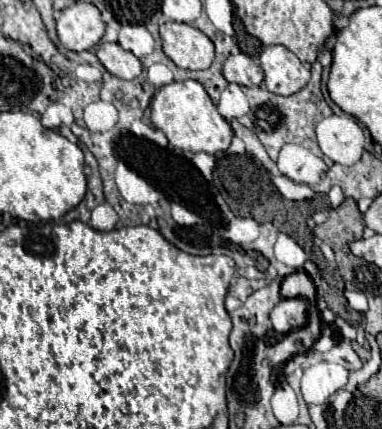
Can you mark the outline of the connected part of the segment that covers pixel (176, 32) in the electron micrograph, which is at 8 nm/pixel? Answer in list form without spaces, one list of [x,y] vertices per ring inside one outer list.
[[[163,23],[159,27],[163,53],[181,69],[207,69],[215,59],[209,37],[187,23]]]

